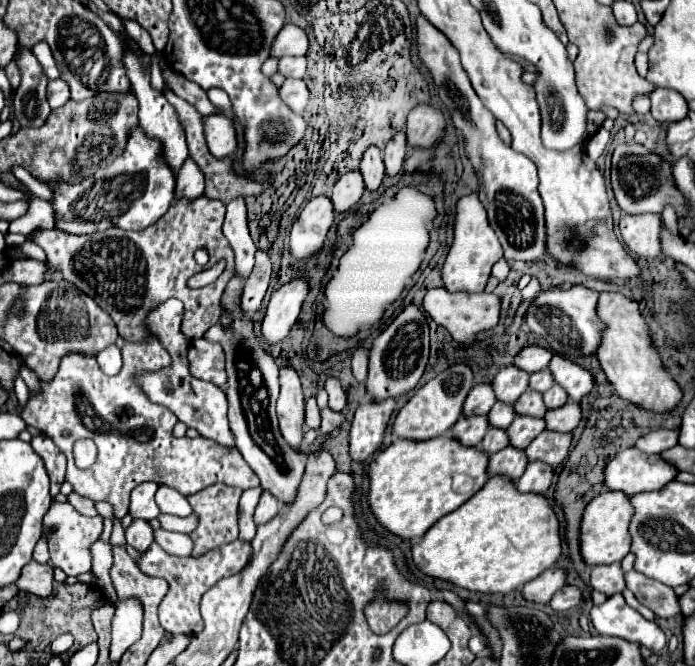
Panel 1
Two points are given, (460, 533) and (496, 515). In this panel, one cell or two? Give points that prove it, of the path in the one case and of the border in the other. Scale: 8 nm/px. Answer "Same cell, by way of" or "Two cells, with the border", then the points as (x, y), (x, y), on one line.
Same cell, by way of (467, 526)

